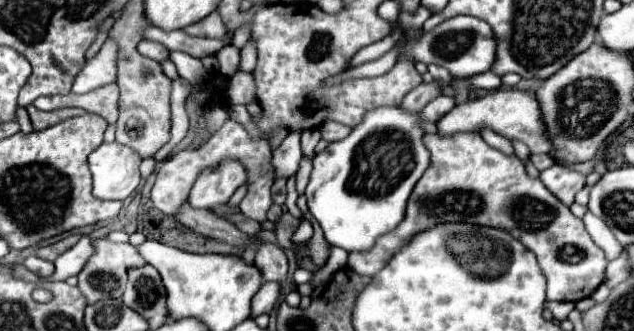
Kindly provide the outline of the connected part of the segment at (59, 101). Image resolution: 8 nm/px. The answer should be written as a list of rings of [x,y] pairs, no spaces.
[[[116,83],[104,85],[86,95],[68,93],[68,95],[42,97],[42,99],[36,99],[34,105],[40,111],[54,111],[54,109],[62,109],[62,107],[82,107],[88,113],[96,113],[96,115],[104,117],[110,125],[114,125],[118,119],[118,85]]]

